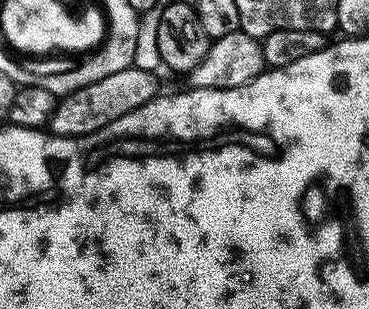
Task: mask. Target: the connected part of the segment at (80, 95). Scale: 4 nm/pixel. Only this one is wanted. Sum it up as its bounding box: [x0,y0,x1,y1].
[48,65,160,139]

